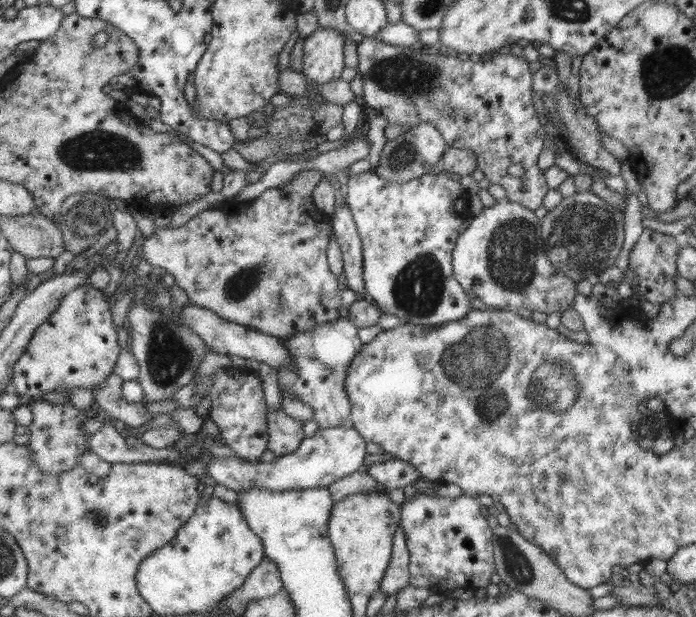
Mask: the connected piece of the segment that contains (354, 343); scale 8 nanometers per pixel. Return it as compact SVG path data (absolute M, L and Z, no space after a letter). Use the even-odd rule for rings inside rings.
M346 317L337 318L315 326L306 332L297 332L289 338L282 339L290 351L293 364L278 368L277 379L281 390L289 390L296 398L306 403L312 410L312 419L320 428L351 427L351 402L344 390L343 382L350 362L353 361L362 341L359 340L354 323Z

